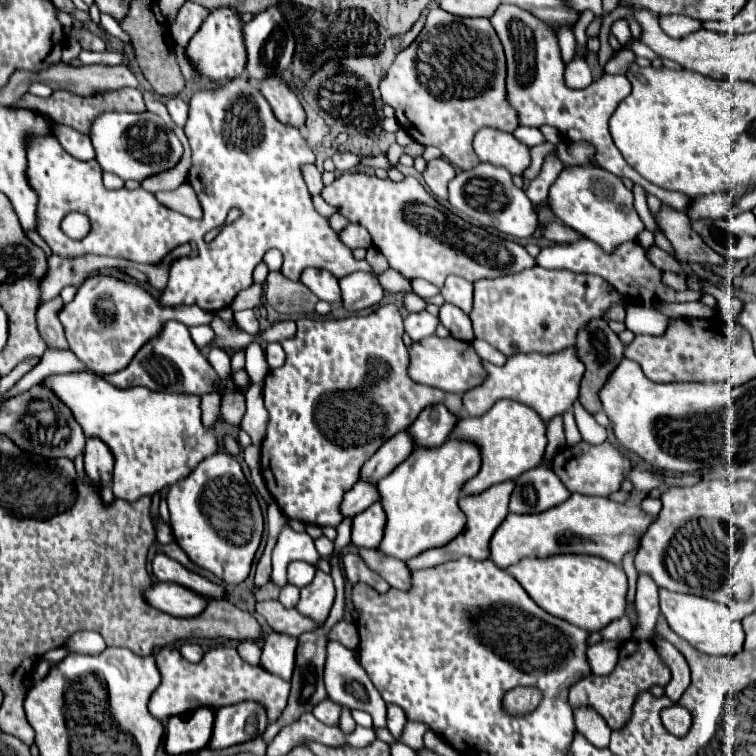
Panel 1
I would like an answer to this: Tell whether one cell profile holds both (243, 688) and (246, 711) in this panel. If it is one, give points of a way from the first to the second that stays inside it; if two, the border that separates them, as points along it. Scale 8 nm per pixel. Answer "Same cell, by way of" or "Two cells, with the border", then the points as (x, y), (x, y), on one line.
Two cells, with the border (215, 710), (220, 709), (220, 707), (232, 706), (236, 703), (241, 703), (242, 701), (252, 700), (261, 703), (266, 708), (269, 723)

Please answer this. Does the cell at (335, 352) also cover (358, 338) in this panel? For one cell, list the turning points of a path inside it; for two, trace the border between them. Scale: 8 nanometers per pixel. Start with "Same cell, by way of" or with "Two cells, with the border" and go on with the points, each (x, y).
Same cell, by way of (345, 339)

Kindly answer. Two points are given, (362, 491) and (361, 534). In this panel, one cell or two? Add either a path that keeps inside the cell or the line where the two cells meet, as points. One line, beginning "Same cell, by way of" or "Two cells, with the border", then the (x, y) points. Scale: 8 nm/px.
Two cells, with the border (353, 518), (356, 515), (358, 515), (358, 513), (365, 511), (366, 509), (368, 509), (368, 507), (371, 507), (376, 501), (380, 500)

